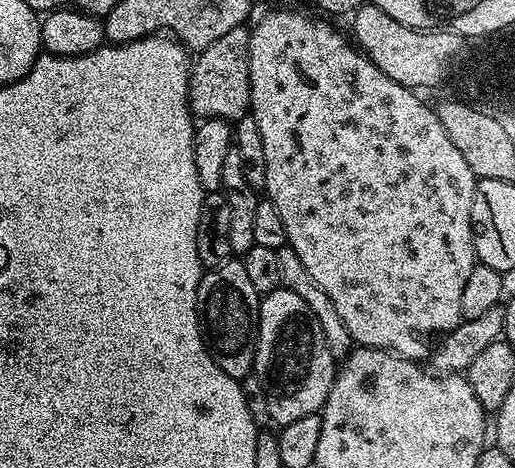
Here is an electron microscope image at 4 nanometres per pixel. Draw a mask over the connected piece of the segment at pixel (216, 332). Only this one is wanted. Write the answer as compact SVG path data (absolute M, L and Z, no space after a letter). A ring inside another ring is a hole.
M240 260L229 261L202 276L197 292L197 318L201 335L213 361L219 363L227 375L242 379L253 373L260 306L261 297L255 287L251 287L251 279L247 279L247 271Z

